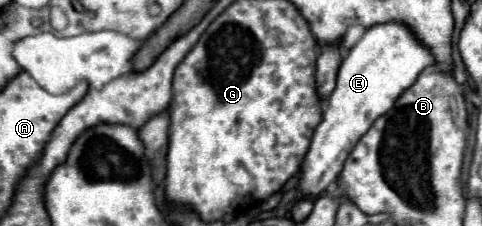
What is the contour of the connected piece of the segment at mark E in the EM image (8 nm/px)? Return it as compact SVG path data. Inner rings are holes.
M390 22L368 28L342 60L336 88L328 98L328 106L322 112L322 120L314 130L310 148L300 166L298 198L318 198L332 182L336 182L344 160L356 142L368 132L372 122L380 114L386 114L394 106L396 98L416 82L418 74L432 64L432 54L416 42L414 34L404 24Z

